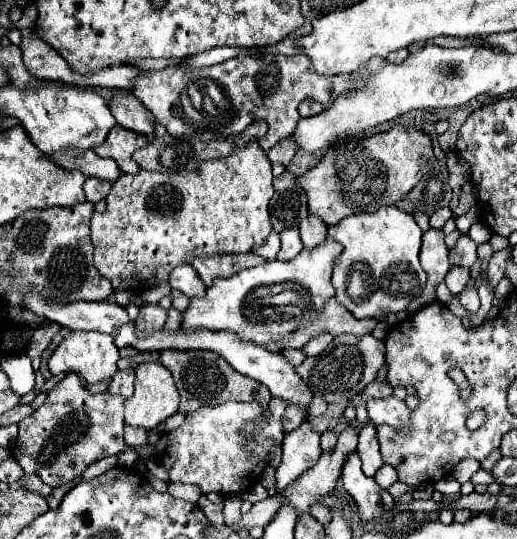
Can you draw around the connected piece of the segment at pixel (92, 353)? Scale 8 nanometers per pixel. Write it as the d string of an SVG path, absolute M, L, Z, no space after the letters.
M72 331L62 339L62 343L56 347L56 351L48 359L48 369L52 375L66 375L76 373L88 383L100 383L104 379L110 379L116 373L118 363L118 347L114 345L114 339L104 333L94 331Z

